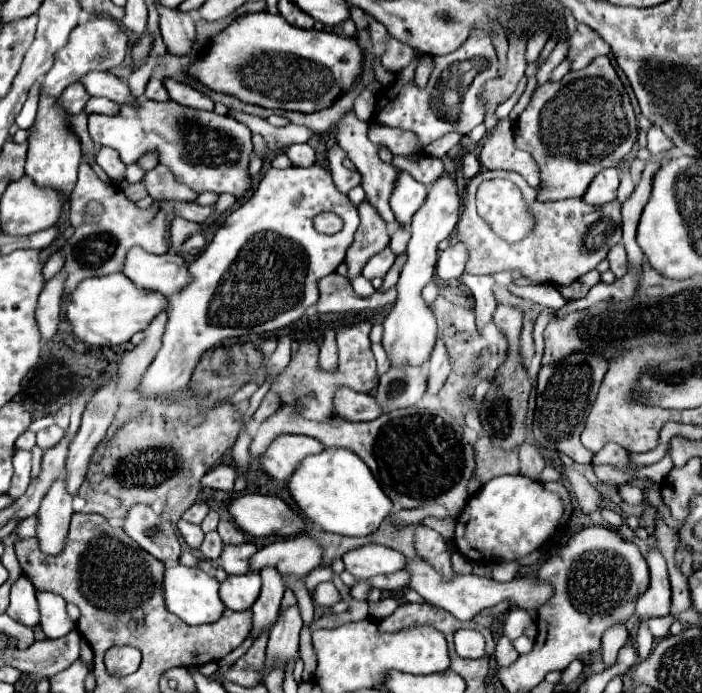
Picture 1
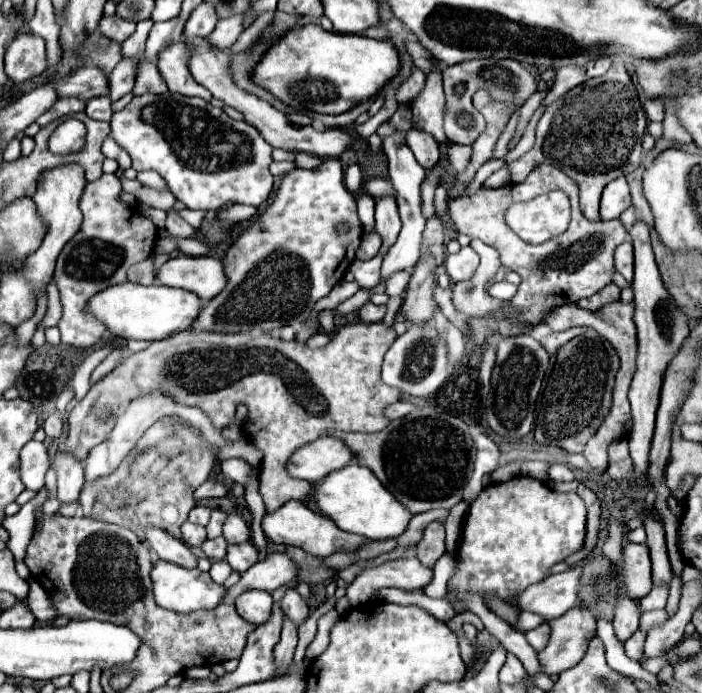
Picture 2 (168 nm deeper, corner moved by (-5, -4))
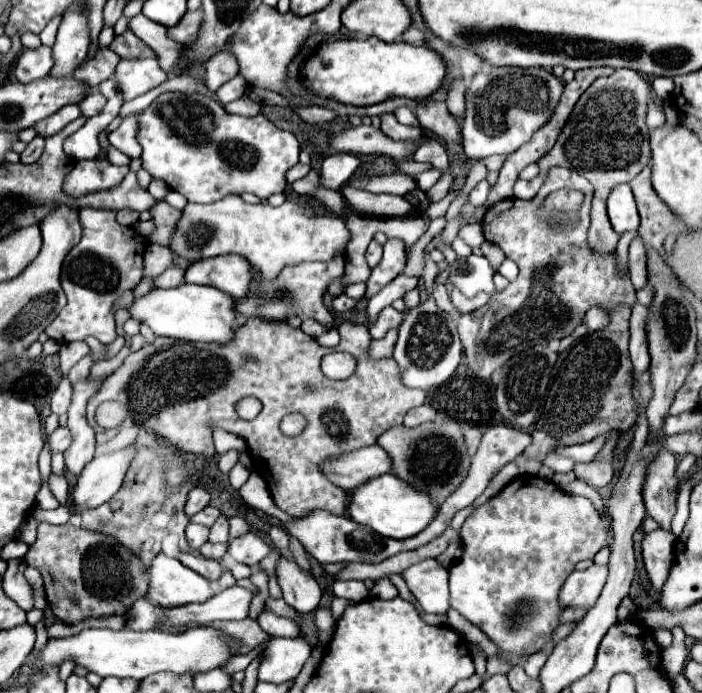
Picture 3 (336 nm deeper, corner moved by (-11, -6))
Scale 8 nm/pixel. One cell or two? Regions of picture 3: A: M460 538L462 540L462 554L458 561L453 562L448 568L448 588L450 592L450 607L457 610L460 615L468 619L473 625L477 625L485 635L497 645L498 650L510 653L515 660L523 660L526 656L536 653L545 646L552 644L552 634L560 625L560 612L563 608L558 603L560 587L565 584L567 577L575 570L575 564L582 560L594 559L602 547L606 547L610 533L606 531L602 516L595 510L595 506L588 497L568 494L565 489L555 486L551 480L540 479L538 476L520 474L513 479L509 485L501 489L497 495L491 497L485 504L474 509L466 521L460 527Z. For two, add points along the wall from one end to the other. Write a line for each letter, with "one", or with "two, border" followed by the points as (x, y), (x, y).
A: one

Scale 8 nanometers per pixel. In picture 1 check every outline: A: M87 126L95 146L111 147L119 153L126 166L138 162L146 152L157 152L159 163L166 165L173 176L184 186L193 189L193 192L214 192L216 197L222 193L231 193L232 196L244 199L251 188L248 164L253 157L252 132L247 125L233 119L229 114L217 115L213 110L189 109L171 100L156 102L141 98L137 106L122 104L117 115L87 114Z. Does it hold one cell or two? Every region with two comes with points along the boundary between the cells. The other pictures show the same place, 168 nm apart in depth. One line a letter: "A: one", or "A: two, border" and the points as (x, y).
A: one

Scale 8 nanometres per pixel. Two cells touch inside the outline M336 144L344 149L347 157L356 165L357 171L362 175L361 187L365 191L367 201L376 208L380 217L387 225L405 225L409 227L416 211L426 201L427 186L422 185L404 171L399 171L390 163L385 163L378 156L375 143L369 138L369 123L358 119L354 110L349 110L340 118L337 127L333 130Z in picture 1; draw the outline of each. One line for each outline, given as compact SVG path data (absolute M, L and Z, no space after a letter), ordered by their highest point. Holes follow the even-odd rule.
M349 110L340 118L340 122L338 122L333 133L336 136L336 144L344 149L347 157L354 165L356 165L357 171L362 175L361 187L365 191L367 201L370 201L370 204L376 208L377 213L379 213L380 217L386 221L387 225L394 225L395 216L390 207L389 200L396 187L399 169L396 169L396 167L393 167L390 163L385 163L378 156L378 146L370 141L368 135L369 123L358 119L354 110Z
M399 171L396 187L390 197L390 207L395 216L395 224L409 227L416 211L426 201L427 186L422 185L404 171Z

